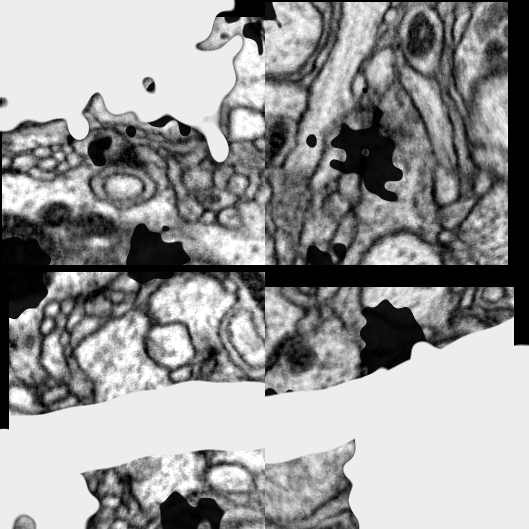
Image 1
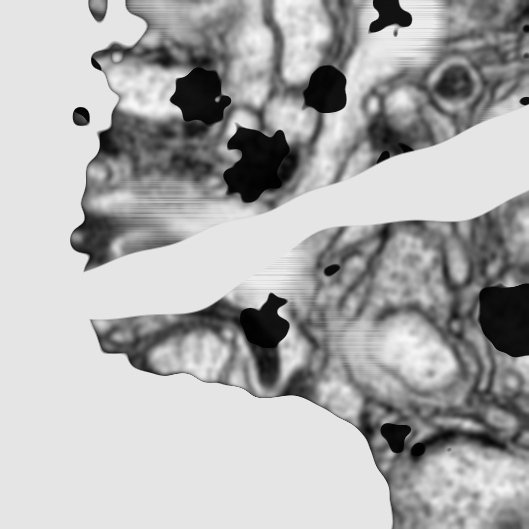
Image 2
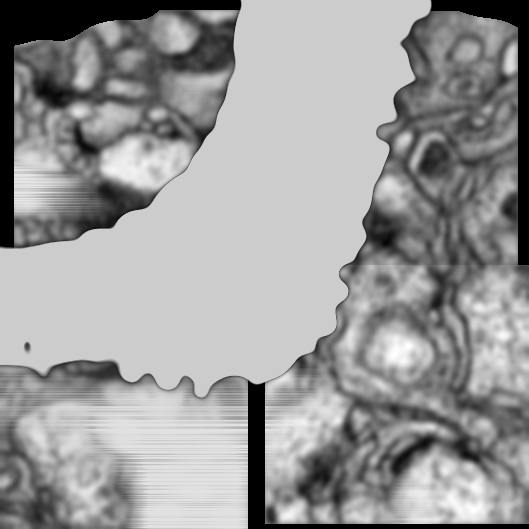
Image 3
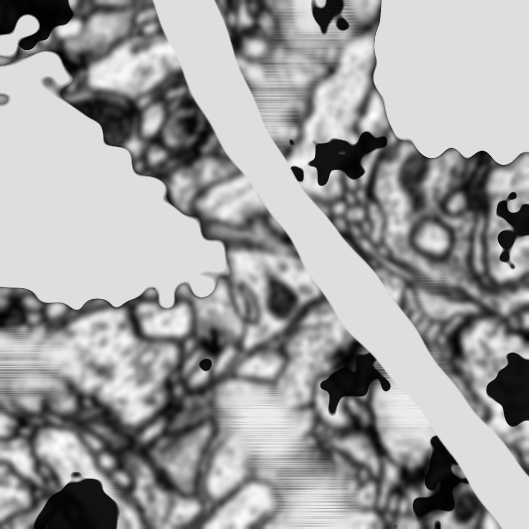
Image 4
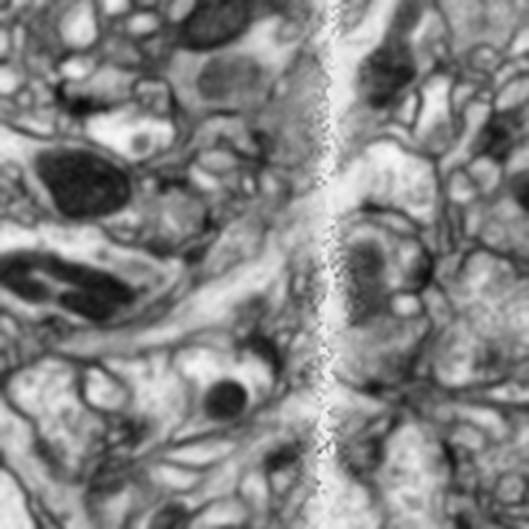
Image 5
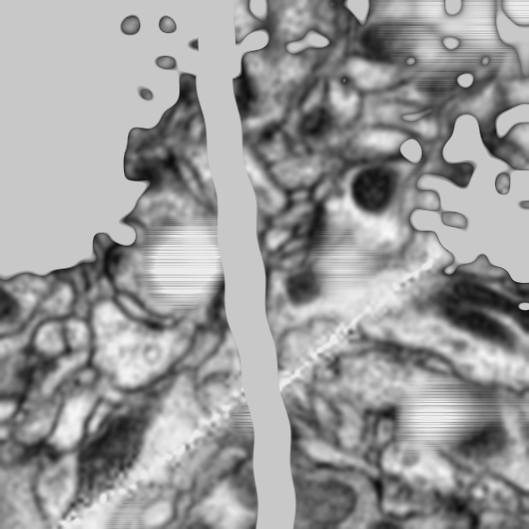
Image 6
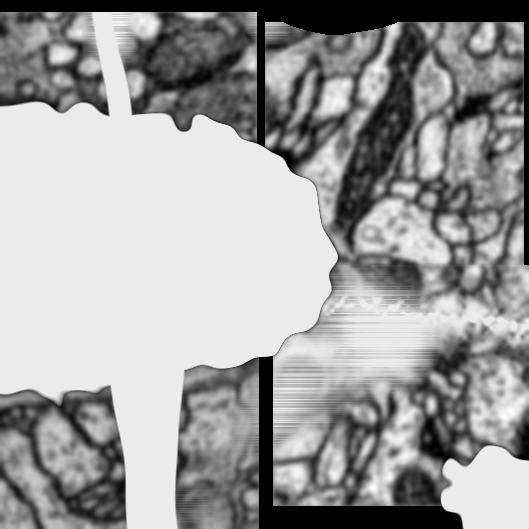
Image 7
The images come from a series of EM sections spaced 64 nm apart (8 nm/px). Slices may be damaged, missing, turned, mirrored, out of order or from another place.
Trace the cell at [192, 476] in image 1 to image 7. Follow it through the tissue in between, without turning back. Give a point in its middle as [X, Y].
[63, 452]

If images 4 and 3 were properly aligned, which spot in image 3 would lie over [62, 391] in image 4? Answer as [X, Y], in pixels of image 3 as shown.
[29, 477]

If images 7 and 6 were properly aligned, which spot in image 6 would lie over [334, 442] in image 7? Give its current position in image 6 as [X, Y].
[337, 127]

